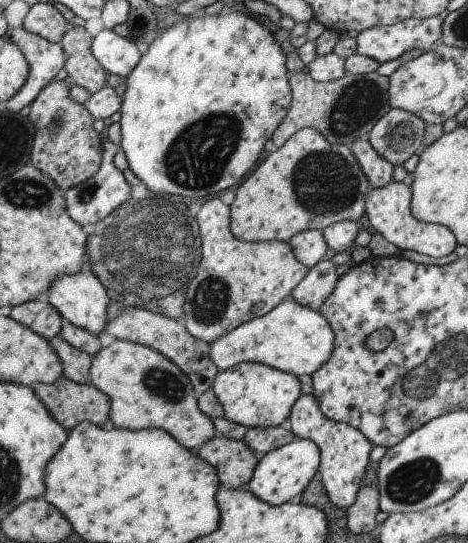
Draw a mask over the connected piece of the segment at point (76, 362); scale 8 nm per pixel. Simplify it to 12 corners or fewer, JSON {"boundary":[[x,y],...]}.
{"boundary":[[60,339],[47,342],[60,358],[64,377],[90,384],[91,355]]}

